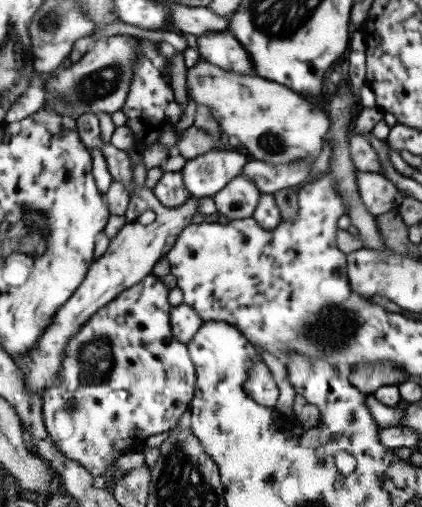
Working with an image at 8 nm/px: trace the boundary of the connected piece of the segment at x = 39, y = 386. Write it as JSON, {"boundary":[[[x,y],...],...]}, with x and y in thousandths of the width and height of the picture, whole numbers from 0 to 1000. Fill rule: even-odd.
{"boundary":[[[204,223],[182,233],[182,250],[192,260],[194,278],[201,288],[220,300],[237,294],[256,320],[256,331],[273,357],[291,359],[310,379],[310,396],[301,414],[301,444],[261,473],[251,497],[220,517],[201,556],[175,576],[164,596],[145,607],[142,615],[126,627],[126,637],[104,659],[104,669],[90,679],[71,702],[57,710],[43,710],[43,728],[57,736],[62,767],[71,775],[88,773],[92,781],[107,779],[109,771],[133,763],[137,736],[147,728],[147,702],[166,673],[192,653],[216,627],[244,604],[275,590],[287,576],[301,568],[334,558],[353,540],[370,536],[370,525],[384,507],[393,507],[410,485],[419,479],[422,467],[438,450],[455,438],[455,426],[469,418],[467,389],[457,387],[441,402],[422,410],[403,410],[367,385],[365,373],[346,371],[341,365],[320,363],[315,355],[318,327],[306,304],[282,296],[263,282],[251,284],[237,264],[237,237],[230,225]]]}

